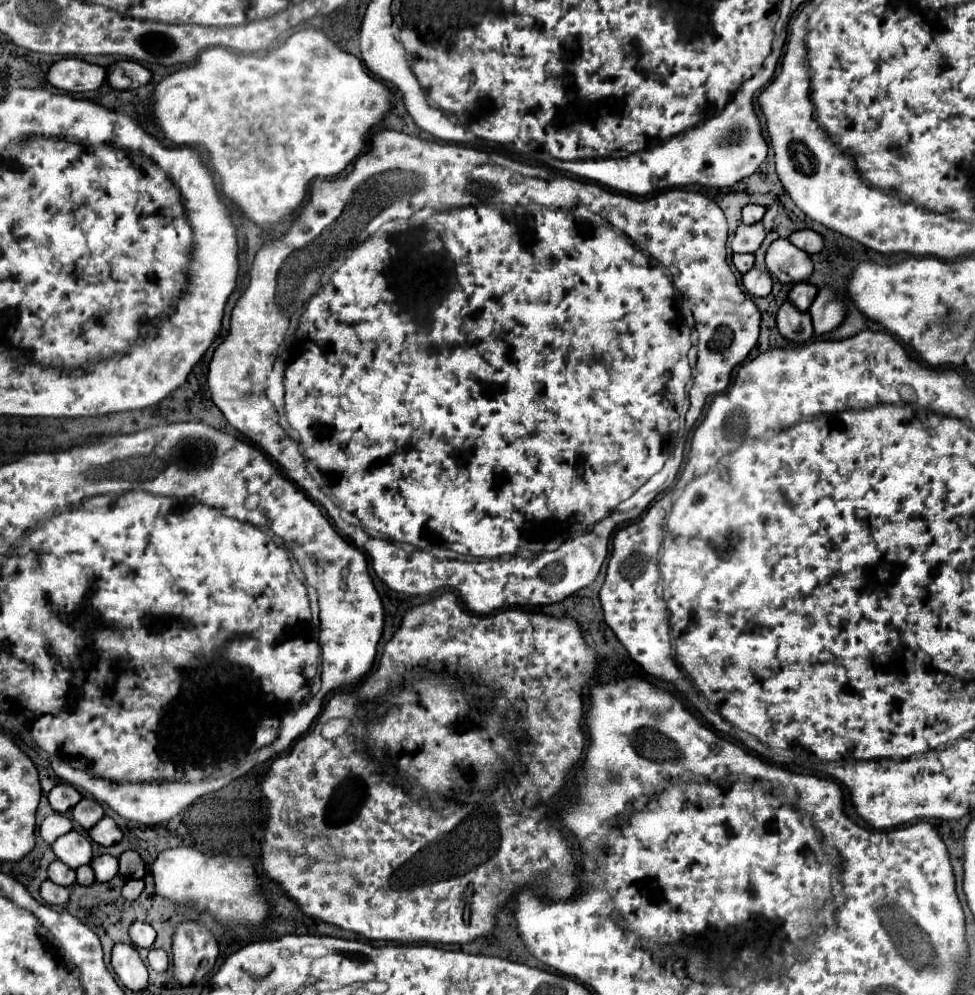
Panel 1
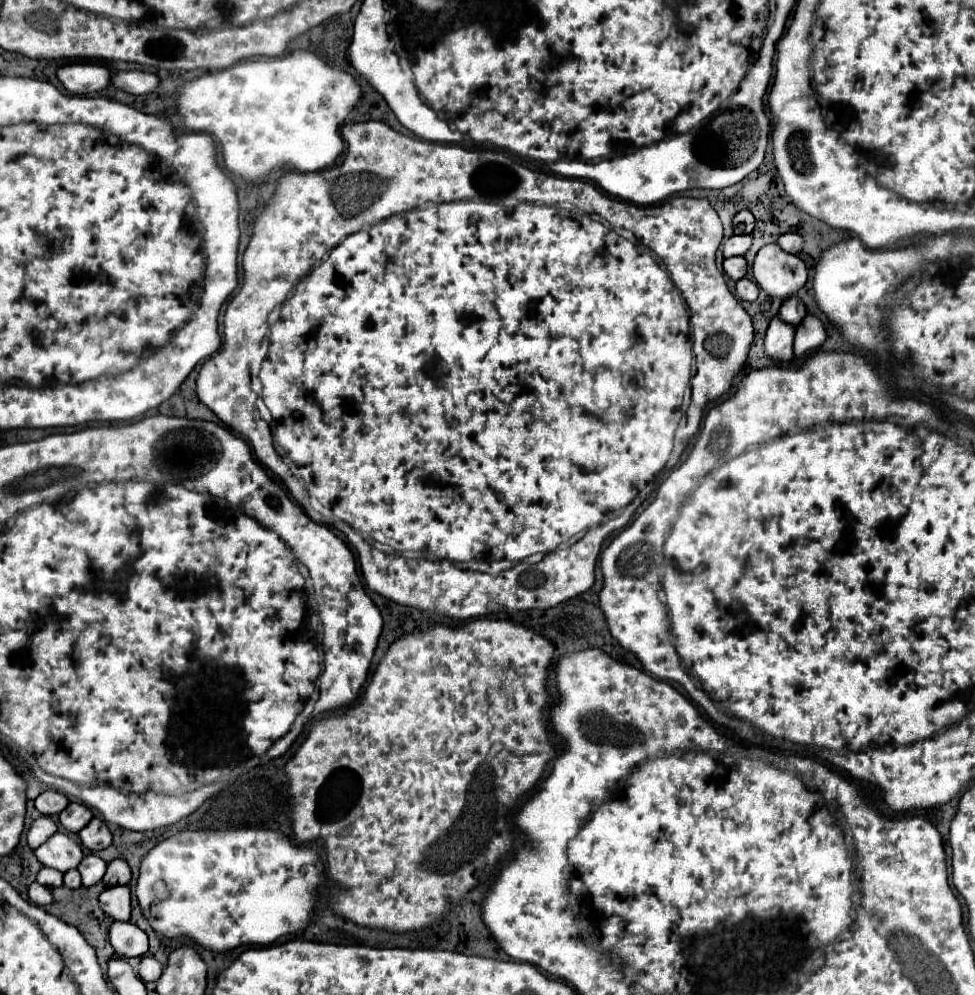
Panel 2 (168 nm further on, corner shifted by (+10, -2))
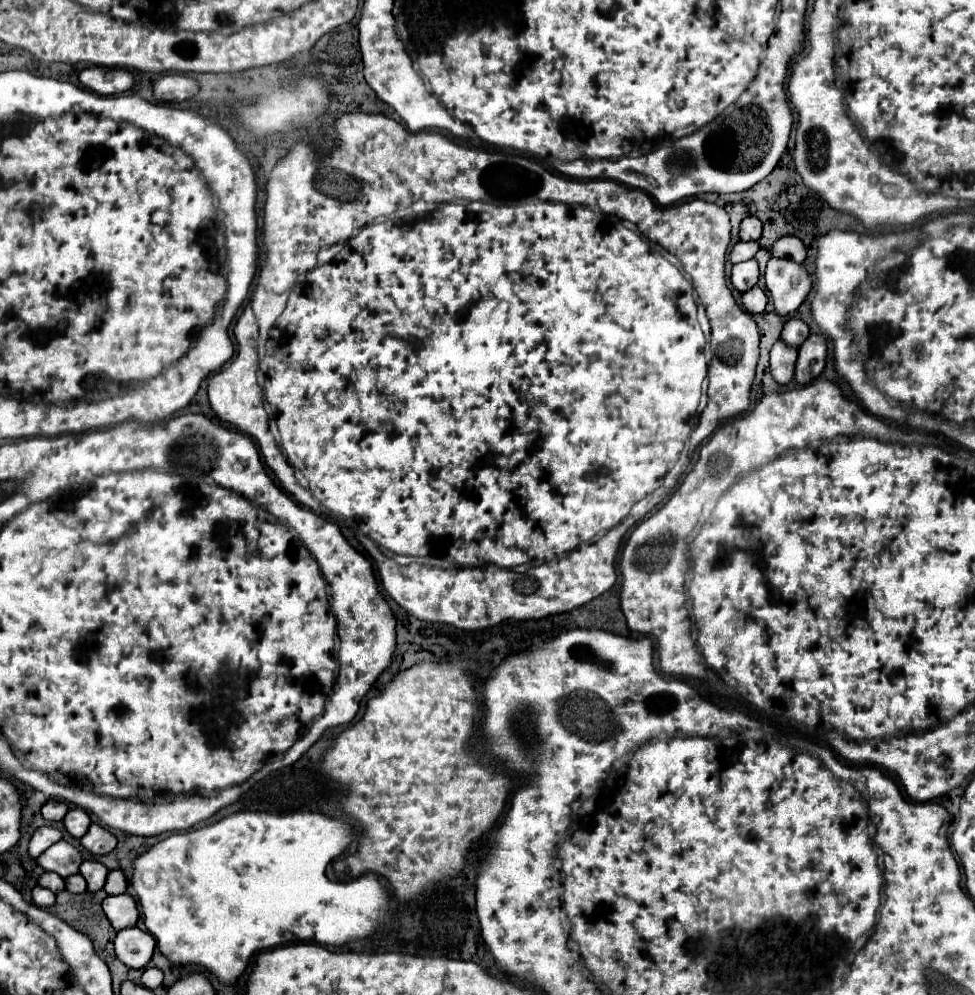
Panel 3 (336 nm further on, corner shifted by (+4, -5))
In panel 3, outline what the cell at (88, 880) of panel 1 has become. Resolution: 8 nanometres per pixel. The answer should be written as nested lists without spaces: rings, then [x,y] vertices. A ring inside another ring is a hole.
[[[80,874],[68,876],[68,878],[66,878],[66,888],[68,888],[72,894],[82,894],[82,892],[86,892],[86,880],[84,880]]]

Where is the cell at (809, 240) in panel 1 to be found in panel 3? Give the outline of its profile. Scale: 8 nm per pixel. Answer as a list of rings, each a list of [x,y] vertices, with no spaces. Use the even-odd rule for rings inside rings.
[[[784,236],[784,238],[778,238],[774,242],[772,256],[776,256],[776,258],[788,258],[788,260],[794,260],[794,262],[802,264],[804,258],[806,258],[806,248],[804,248],[800,238],[796,238],[796,236]]]

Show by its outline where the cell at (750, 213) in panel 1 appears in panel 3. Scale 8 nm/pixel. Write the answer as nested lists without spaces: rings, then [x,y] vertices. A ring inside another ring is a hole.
[[[748,216],[740,224],[740,240],[760,240],[762,236],[762,222],[754,216]]]

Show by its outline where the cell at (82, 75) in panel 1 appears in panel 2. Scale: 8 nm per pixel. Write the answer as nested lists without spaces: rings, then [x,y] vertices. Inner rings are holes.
[[[72,63],[56,71],[62,87],[72,95],[86,95],[104,89],[110,83],[110,71],[102,65]]]

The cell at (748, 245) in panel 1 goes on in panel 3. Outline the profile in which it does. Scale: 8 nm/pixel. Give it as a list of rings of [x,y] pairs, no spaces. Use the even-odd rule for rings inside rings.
[[[736,242],[732,252],[730,252],[730,260],[732,264],[738,264],[738,262],[744,262],[744,260],[750,260],[754,258],[754,254],[758,252],[758,242]]]

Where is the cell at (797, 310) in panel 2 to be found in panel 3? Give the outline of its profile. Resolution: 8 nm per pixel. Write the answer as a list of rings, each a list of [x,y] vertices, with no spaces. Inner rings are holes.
[[[788,320],[782,330],[782,342],[786,342],[792,348],[800,348],[804,340],[810,336],[808,326],[802,320]]]

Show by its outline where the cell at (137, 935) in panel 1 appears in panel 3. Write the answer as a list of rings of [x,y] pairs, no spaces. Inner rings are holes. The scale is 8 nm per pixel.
[[[134,926],[134,928],[120,930],[114,940],[114,946],[116,946],[118,960],[124,962],[128,968],[138,970],[150,962],[156,940],[148,932],[142,932],[140,928]]]

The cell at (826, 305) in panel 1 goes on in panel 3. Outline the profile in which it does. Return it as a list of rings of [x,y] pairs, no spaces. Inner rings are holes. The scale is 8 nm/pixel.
[[[810,334],[810,338],[798,350],[796,362],[796,382],[800,386],[816,380],[826,364],[826,340],[820,334]]]

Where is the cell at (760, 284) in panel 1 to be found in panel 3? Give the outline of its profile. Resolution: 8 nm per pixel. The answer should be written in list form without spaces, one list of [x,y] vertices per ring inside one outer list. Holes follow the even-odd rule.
[[[754,286],[752,290],[742,294],[742,304],[744,304],[746,312],[750,312],[750,314],[762,314],[766,308],[766,302],[768,302],[768,298],[766,298],[764,290],[758,286]]]

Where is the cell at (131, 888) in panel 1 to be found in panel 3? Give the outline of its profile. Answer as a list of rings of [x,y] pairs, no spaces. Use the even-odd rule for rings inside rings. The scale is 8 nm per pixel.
[[[120,894],[120,896],[106,896],[102,902],[102,910],[108,916],[110,924],[116,930],[124,930],[124,928],[132,928],[136,926],[138,920],[138,910],[136,910],[136,902],[130,894]]]

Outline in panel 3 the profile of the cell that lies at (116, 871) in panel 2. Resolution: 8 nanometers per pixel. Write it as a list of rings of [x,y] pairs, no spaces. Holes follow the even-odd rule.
[[[112,870],[110,874],[108,874],[108,878],[106,878],[106,886],[104,886],[104,890],[106,890],[106,894],[110,894],[110,896],[116,896],[116,894],[124,894],[126,892],[126,876],[124,876],[124,872],[122,870]]]

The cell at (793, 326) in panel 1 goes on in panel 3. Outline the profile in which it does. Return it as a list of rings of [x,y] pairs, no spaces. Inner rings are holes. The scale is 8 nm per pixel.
[[[778,340],[772,346],[772,352],[770,352],[770,372],[772,372],[772,378],[780,386],[786,386],[794,378],[796,358],[798,358],[798,350],[796,348],[788,348],[782,340]]]

